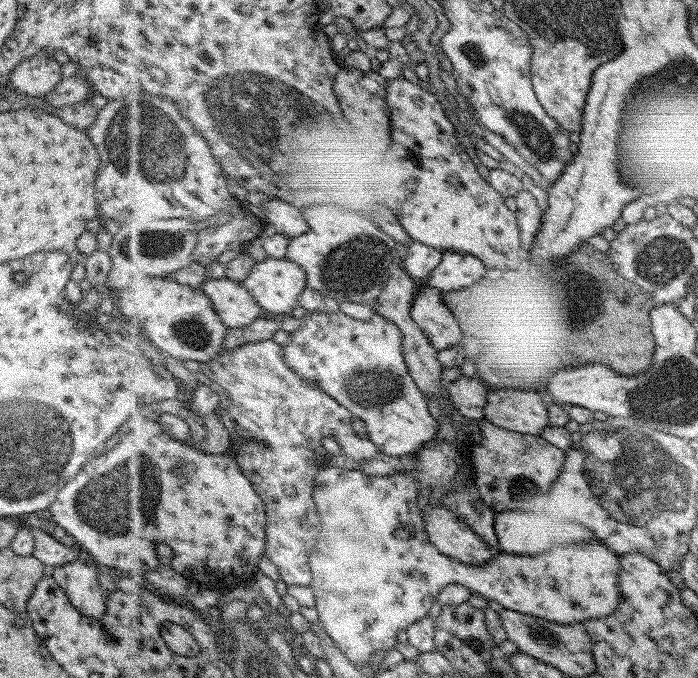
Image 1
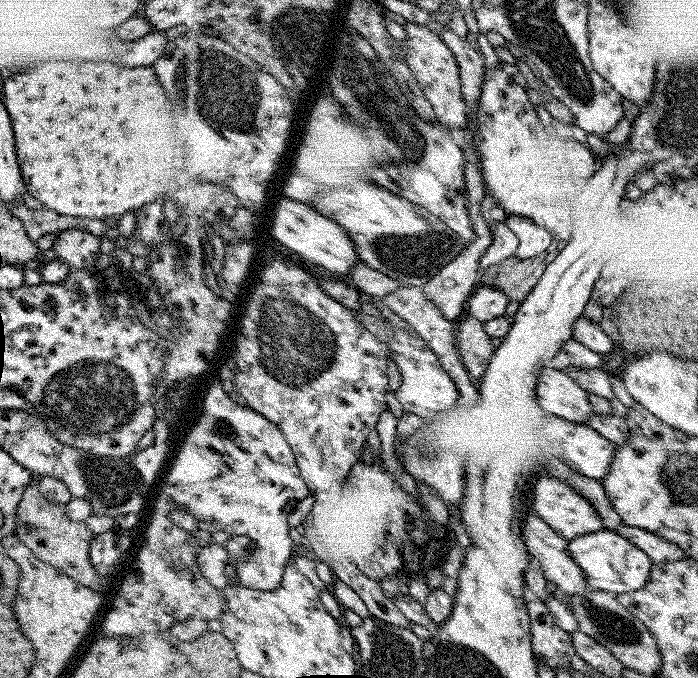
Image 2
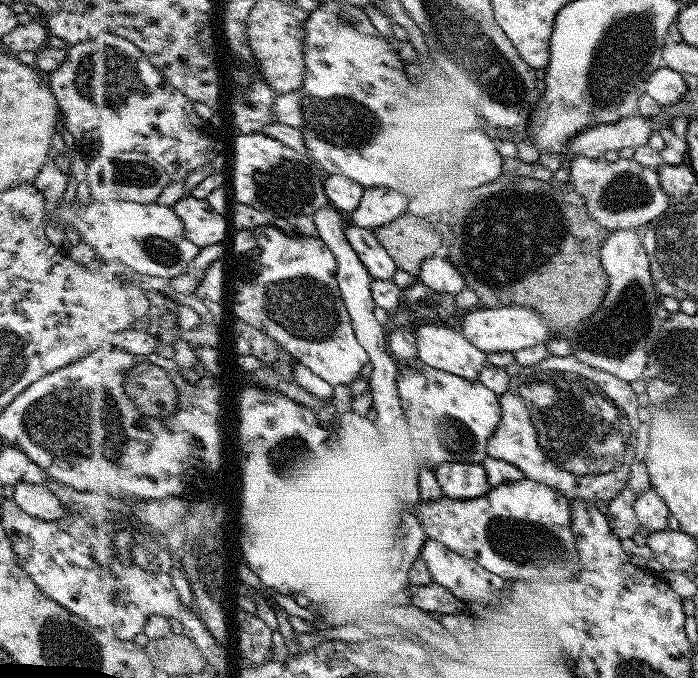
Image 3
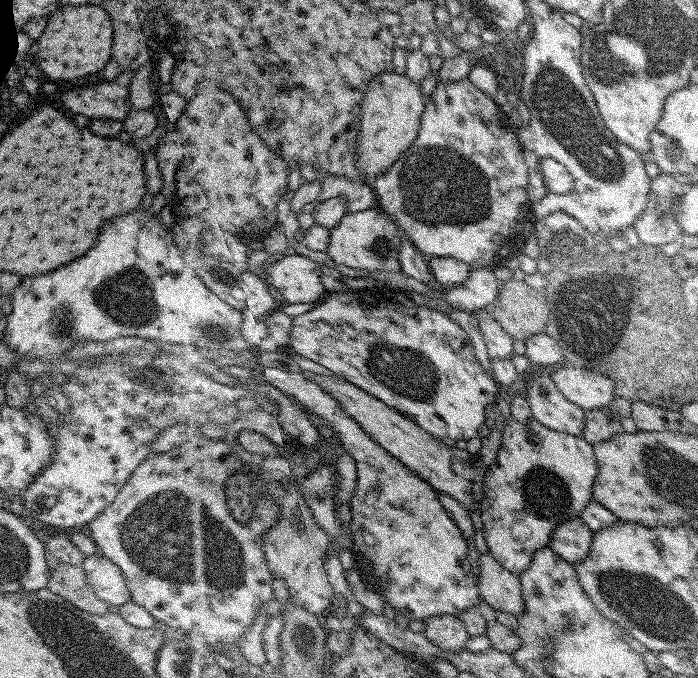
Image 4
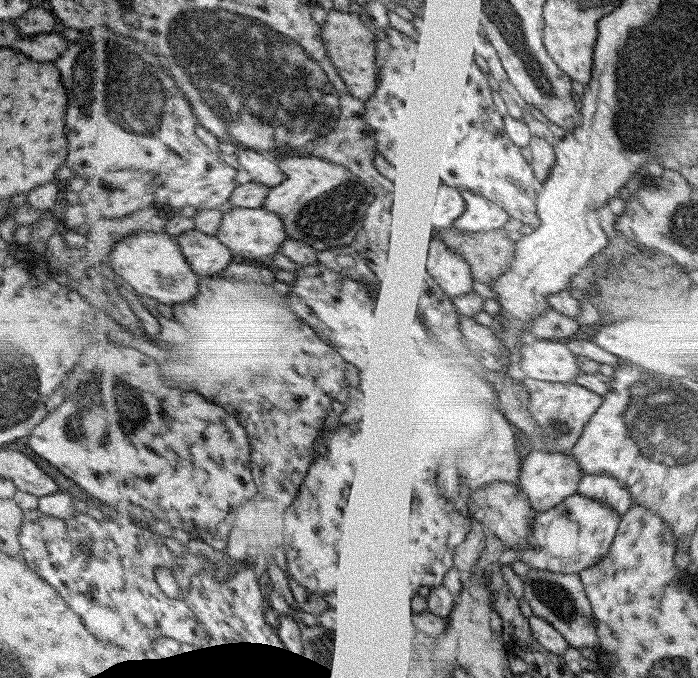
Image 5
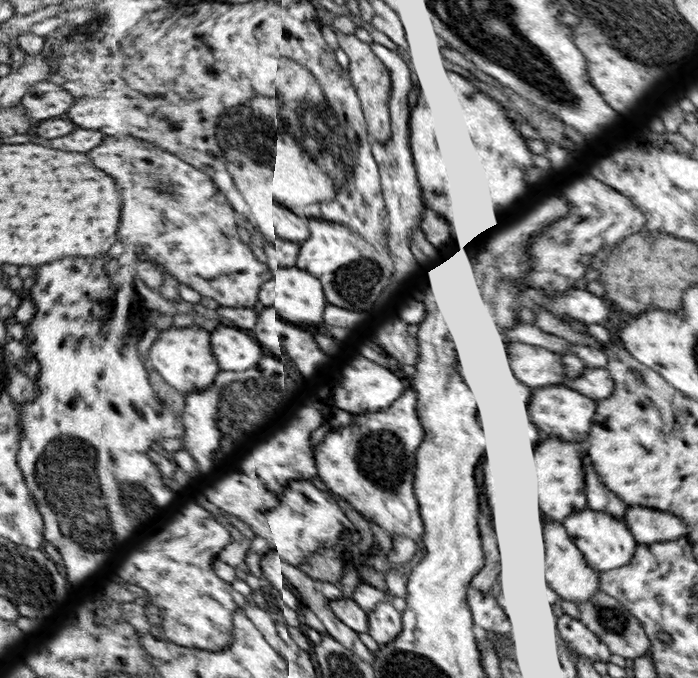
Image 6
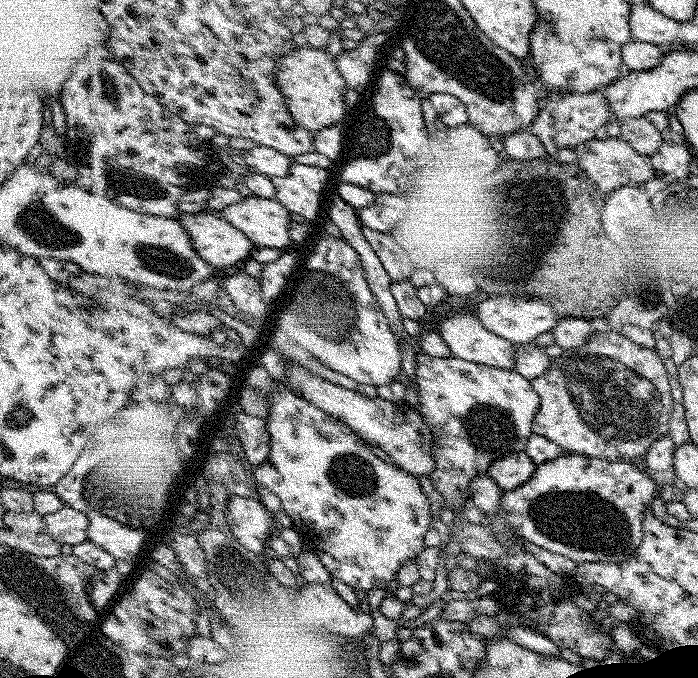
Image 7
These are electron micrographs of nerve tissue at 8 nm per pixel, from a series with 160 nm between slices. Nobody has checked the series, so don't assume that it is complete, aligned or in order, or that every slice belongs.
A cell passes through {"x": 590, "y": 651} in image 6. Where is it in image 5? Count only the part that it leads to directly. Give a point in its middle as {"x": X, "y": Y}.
{"x": 551, "y": 640}

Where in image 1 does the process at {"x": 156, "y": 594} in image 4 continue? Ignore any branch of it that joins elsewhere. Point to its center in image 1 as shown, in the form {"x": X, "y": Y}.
{"x": 150, "y": 499}

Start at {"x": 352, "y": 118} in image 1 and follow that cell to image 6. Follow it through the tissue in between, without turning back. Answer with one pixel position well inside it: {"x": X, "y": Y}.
{"x": 373, "y": 82}

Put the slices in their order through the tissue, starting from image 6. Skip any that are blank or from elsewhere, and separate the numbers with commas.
6, 2, 5, 1, 3, 7, 4

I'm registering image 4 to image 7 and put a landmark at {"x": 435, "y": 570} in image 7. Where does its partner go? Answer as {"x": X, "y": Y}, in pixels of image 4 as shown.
{"x": 484, "y": 627}

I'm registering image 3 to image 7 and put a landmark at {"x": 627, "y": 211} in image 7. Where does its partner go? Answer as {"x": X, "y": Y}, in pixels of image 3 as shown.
{"x": 624, "y": 235}

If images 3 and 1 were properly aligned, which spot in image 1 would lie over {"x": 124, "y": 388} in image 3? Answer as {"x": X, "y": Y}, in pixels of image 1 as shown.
{"x": 155, "y": 473}

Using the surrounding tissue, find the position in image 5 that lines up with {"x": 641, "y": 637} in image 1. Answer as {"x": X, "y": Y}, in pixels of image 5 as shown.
{"x": 626, "y": 595}

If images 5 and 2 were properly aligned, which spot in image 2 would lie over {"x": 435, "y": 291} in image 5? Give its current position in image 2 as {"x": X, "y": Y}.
{"x": 465, "y": 321}

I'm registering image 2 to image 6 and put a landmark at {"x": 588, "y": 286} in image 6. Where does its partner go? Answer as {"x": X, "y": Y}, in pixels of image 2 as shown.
{"x": 611, "y": 322}

